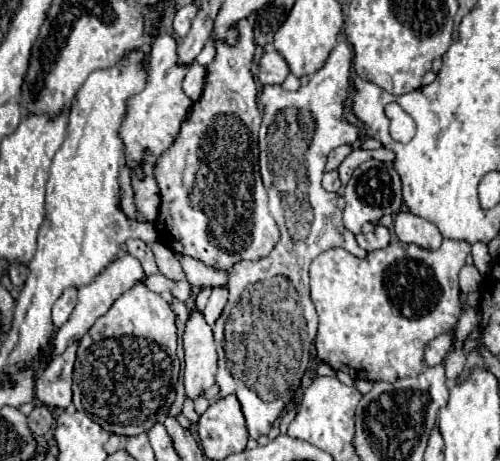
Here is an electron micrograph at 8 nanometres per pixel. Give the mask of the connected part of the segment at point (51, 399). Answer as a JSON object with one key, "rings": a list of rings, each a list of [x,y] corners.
{"rings":[[[72,343],[62,355],[58,355],[42,375],[36,379],[36,397],[50,407],[66,409],[72,403],[72,367],[76,359],[78,343]]]}

